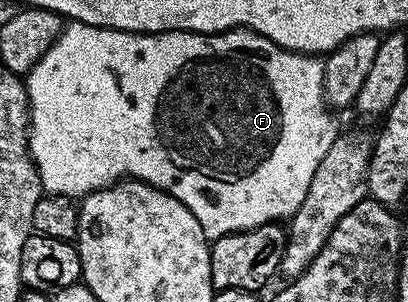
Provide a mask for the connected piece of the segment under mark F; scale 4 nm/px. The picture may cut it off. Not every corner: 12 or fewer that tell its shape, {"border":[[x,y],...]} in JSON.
{"border":[[73,22],[28,72],[47,194],[131,177],[210,241],[295,215],[323,62]]}

